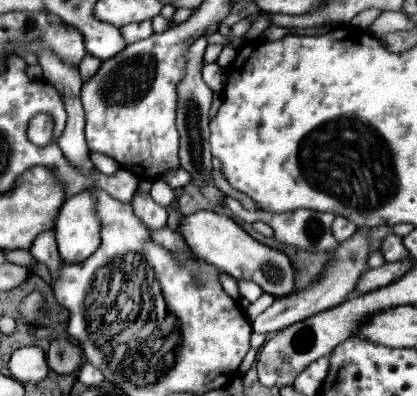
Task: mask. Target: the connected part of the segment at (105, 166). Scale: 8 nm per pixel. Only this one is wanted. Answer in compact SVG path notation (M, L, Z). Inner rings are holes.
M92 152L90 154L90 158L92 158L92 162L96 164L96 170L100 170L102 174L114 174L114 172L118 172L120 170L120 164L114 160L114 158L110 158L110 156L104 156L104 154L98 154L98 152Z

